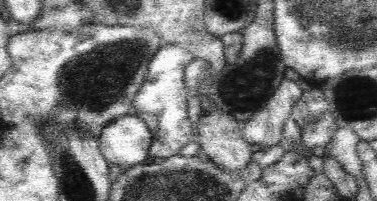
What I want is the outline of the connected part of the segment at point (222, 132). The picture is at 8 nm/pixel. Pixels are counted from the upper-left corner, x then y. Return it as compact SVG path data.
M209 109L201 114L197 141L211 162L227 172L239 172L251 162L251 145L242 136L239 122L229 112Z

